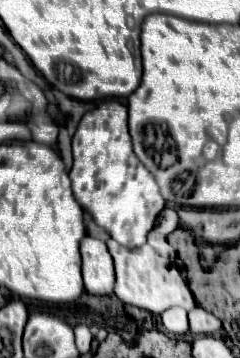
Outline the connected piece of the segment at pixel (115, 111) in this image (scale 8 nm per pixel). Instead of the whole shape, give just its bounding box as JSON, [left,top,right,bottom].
[71,100,165,246]

